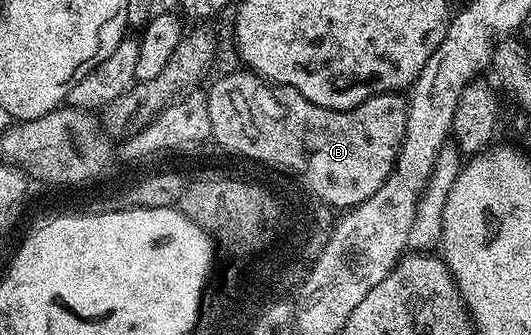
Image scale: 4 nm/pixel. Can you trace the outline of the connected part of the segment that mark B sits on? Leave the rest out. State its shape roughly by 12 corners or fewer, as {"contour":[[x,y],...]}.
{"contour":[[251,70],[206,92],[225,153],[357,208],[408,121],[383,92],[339,112]]}

